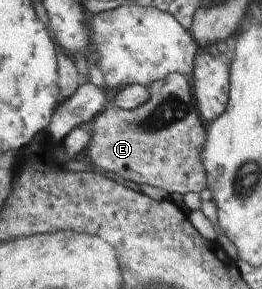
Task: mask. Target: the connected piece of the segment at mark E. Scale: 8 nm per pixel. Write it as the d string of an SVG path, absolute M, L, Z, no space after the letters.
M172 73L148 89L152 97L142 107L106 109L94 118L86 157L104 173L114 173L140 186L154 186L180 195L205 191L209 182L202 153L209 131L207 122L200 119L200 107L188 77Z

